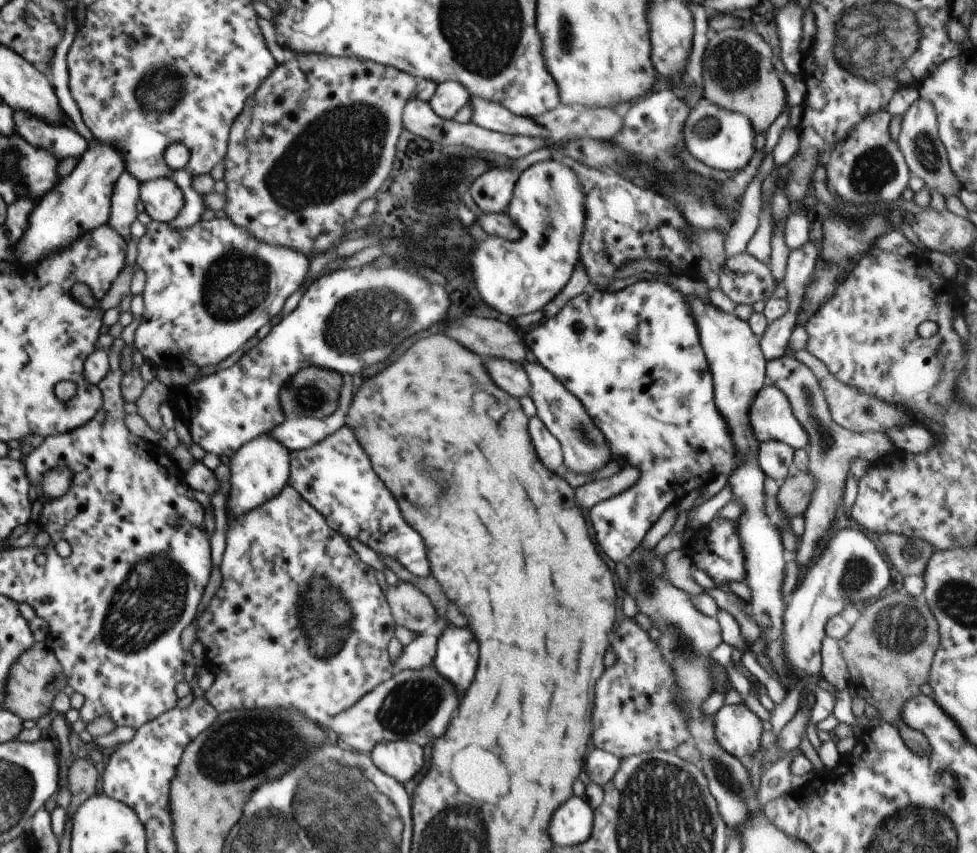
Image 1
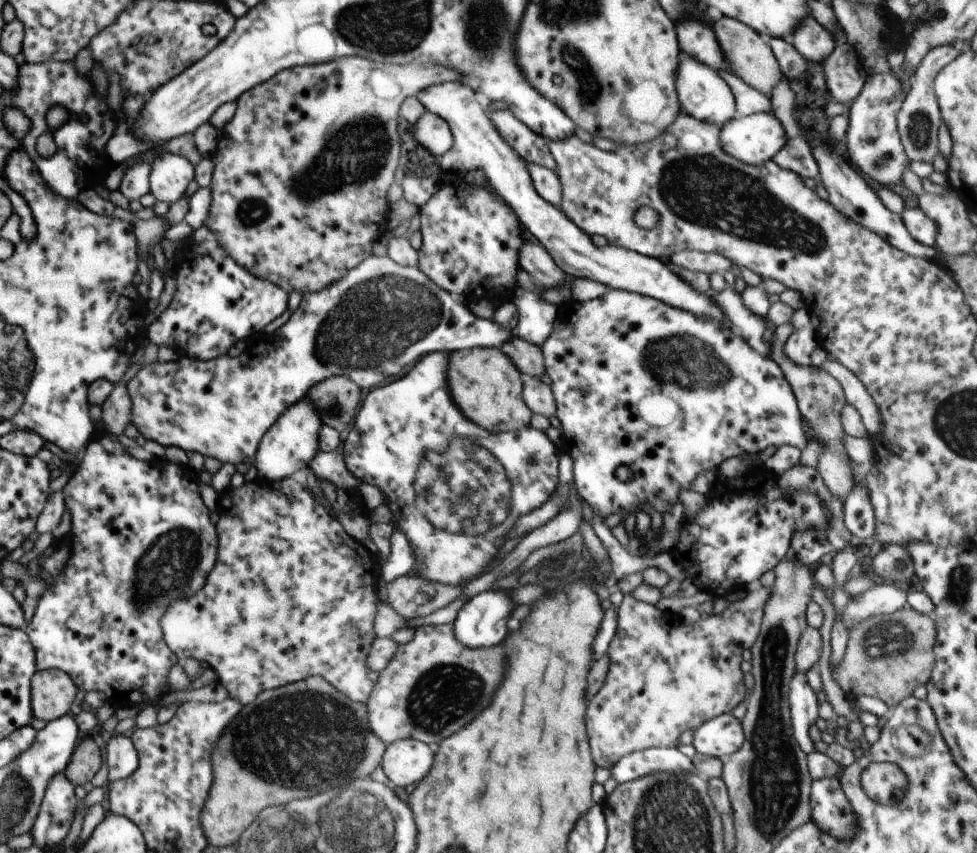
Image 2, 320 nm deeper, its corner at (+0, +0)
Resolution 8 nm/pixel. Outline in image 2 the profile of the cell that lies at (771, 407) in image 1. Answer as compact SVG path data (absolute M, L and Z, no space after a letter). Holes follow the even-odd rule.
M611 289L608 290L607 294L595 300L579 302L570 299L557 306L557 310L552 334L540 346L544 358L545 374L552 381L550 388L556 402L556 416L561 424L562 446L573 461L576 493L591 506L593 514L602 516L602 520L606 520L611 514L617 514L620 515L622 521L624 515L644 511L644 505L647 504L663 514L674 508L676 502L679 501L680 492L690 489L692 482L699 474L718 470L720 465L729 458L743 454L762 454L768 446L778 448L791 445L802 451L810 444L805 436L804 422L801 420L796 398L778 364L752 350L744 338L741 338L738 330L735 331L726 319L723 322L712 320L712 318L700 320L689 312L668 306L660 300L637 293ZM619 466L630 468L633 477L627 482L620 482L616 478L616 469Z

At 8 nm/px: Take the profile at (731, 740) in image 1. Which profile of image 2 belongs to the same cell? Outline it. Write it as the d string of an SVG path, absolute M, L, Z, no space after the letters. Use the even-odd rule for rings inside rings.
M725 713L708 720L694 731L692 745L704 756L725 760L742 748L744 740L741 720L732 713Z

